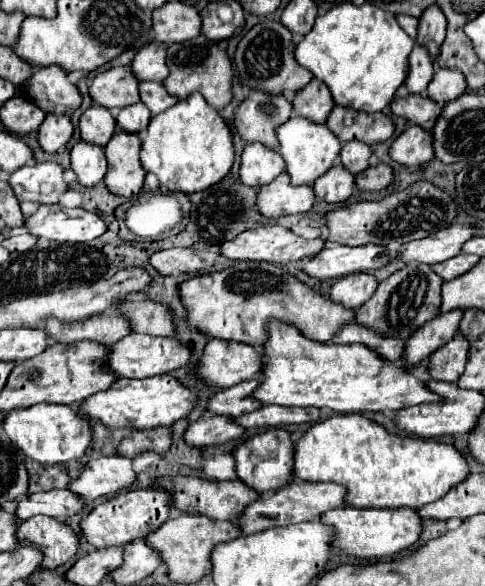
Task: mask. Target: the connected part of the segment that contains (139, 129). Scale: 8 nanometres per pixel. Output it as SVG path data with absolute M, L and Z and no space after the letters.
M135 103L131 107L125 107L117 115L117 127L127 133L143 133L147 127L147 121L151 119L151 113L145 109L143 103Z

